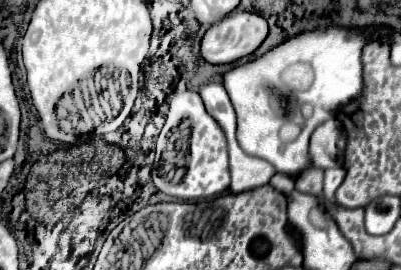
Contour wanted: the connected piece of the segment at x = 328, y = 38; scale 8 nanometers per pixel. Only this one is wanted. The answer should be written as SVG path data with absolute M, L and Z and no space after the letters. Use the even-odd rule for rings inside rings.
M327 26L299 32L281 44L267 50L263 56L253 58L247 64L241 64L223 74L223 86L231 98L231 104L237 114L237 142L239 146L257 158L265 158L273 164L279 174L299 176L301 172L313 168L313 160L309 156L309 136L317 124L325 118L331 118L337 108L353 98L357 98L363 90L361 84L361 48L363 48L363 30L345 28L345 26ZM311 80L309 86L301 84ZM285 126L295 126L295 136L285 134Z

